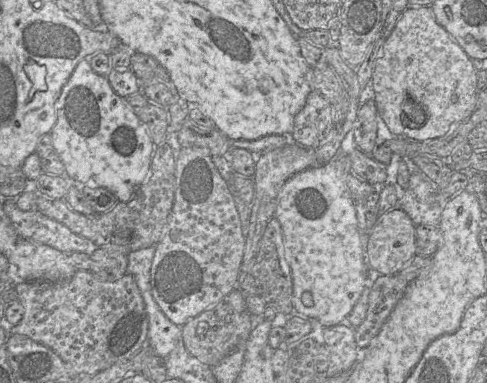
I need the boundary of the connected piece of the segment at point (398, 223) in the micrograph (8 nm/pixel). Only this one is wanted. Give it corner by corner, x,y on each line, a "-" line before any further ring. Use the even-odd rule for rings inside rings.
401,208
384,213
369,234
366,259
379,275
398,274
416,255
415,224

